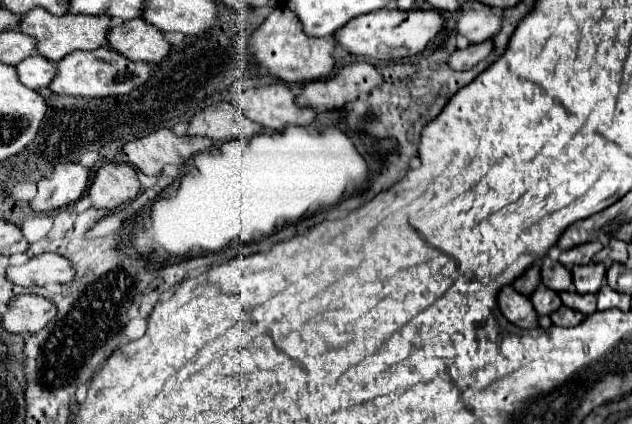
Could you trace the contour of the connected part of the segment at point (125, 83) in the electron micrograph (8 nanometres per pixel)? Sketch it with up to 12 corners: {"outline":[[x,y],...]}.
{"outline":[[111,47],[59,61],[51,91],[127,95],[155,73]]}

